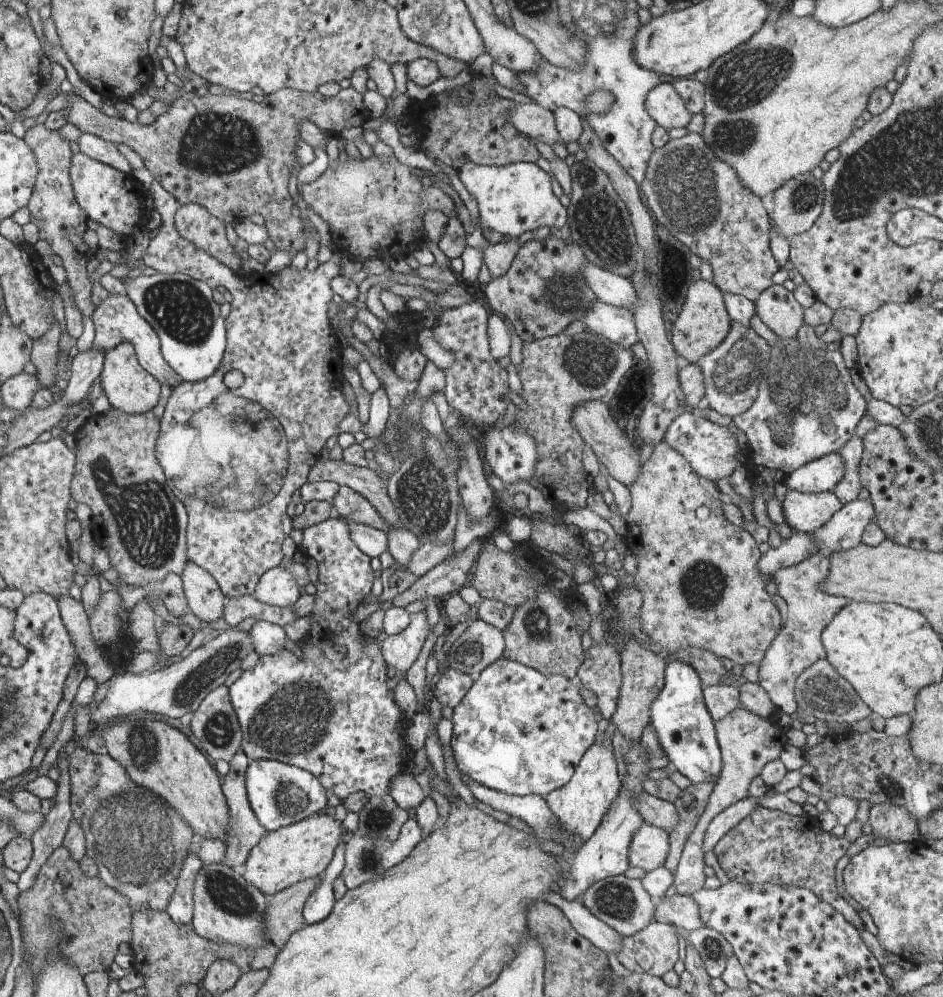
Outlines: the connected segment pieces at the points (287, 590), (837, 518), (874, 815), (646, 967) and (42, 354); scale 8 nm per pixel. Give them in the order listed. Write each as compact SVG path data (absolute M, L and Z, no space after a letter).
M287 558L281 565L266 572L252 596L272 606L293 606L301 597L301 586L288 568L292 563L292 559Z
M870 499L850 501L837 510L825 525L810 534L813 537L813 544L818 548L818 552L824 554L853 549L862 543L861 536L873 516L875 516L875 508Z
M878 803L869 810L869 822L876 838L913 842L922 838L917 820L902 805Z
M654 920L640 932L624 937L623 949L616 956L632 973L662 977L679 962L677 933L669 923Z
M54 326L54 330L36 340L32 348L32 362L37 368L37 378L44 388L50 388L57 381L55 351L58 348L60 332L60 327Z

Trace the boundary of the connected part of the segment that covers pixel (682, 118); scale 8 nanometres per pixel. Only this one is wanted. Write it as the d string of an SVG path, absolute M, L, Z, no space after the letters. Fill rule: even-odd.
M670 82L658 85L648 94L646 110L662 128L667 130L687 128L693 118L685 100Z

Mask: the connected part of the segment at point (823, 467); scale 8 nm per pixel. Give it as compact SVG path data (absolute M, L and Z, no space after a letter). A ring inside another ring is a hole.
M840 452L830 453L792 471L783 481L788 489L803 493L831 491L845 475Z

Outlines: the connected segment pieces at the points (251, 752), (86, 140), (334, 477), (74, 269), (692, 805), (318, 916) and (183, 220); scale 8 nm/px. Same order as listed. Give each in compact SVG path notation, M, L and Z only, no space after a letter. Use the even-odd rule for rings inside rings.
M332 515L328 520L303 530L299 550L318 562L319 577L315 586L315 610L310 615L312 626L298 642L304 660L286 649L277 655L262 655L257 664L245 670L229 687L230 698L237 714L243 739L241 749L249 760L274 759L317 776L322 786L342 801L354 792L366 792L371 797L389 794L389 782L400 772L404 738L400 734L401 708L396 706L392 692L386 686L386 666L374 639L362 638L361 628L352 620L352 612L374 582L370 557L351 538L351 528L345 519Z
M82 133L76 141L80 146L80 152L94 160L106 163L123 173L132 173L130 163L125 154L120 153L118 146L113 142L104 140L92 133Z
M328 459L326 462L318 461L311 470L310 483L320 481L334 481L340 486L349 486L361 495L365 495L381 511L382 518L386 519L386 524L392 529L404 527L387 485L376 471L368 467L352 466L344 460Z
M44 123L27 128L24 140L29 143L37 161L38 174L36 188L33 190L32 200L28 210L32 223L39 228L39 238L50 244L56 256L60 258L67 274L67 283L71 286L73 299L83 316L91 317L95 311L90 299L93 281L88 275L88 262L95 256L95 252L84 241L84 232L87 230L87 214L76 202L70 178L72 152L70 141L64 138L58 130L48 128Z
M714 781L692 783L682 792L682 796L674 804L679 812L680 822L670 833L671 849L669 850L669 858L664 864L673 874L677 869L686 841L704 812L710 793L713 791L713 786Z
M342 825L342 834L338 839L338 844L334 850L334 856L328 868L320 876L321 882L310 896L304 908L305 924L318 924L329 917L333 912L333 906L336 904L333 884L338 875L345 869L345 854L343 836L348 832L347 827Z
M201 203L180 205L175 212L175 230L198 248L208 251L230 270L240 268L236 256L226 238L224 220L218 220Z

